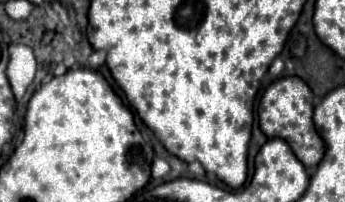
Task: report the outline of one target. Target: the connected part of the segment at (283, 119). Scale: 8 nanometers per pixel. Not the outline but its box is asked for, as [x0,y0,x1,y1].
[258,77,326,167]

